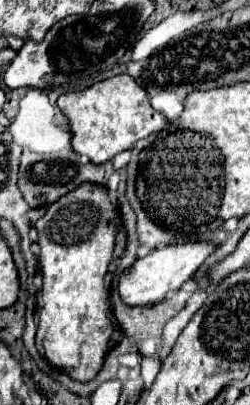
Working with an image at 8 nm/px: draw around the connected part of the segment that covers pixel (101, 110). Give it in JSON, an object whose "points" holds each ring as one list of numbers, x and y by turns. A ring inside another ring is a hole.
{"points":[[116,75,94,83,84,91,64,93,58,97,58,107,70,119,74,151,98,165,112,161,114,155,130,149,136,141,162,131,168,123,166,117,150,105,146,91,130,75]]}

